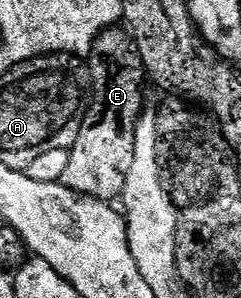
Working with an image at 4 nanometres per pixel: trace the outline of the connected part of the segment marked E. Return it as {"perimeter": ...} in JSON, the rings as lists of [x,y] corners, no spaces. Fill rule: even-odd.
{"perimeter":[[[123,27],[105,28],[86,57],[92,80],[90,103],[82,130],[69,151],[62,183],[95,200],[112,202],[123,197],[126,178],[134,162],[136,124],[145,111],[146,73],[131,35]],[[141,111],[141,112],[140,112]]]}

